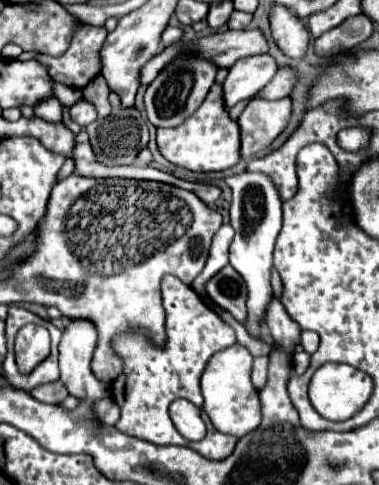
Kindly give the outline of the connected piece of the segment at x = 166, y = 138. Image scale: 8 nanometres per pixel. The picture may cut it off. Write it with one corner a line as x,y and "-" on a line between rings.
213,84
203,104
197,108
185,124
177,128
157,128
157,146
159,152
173,164
195,170
195,172
219,172
235,166
241,160
241,140
239,124
229,116
221,96
221,84

